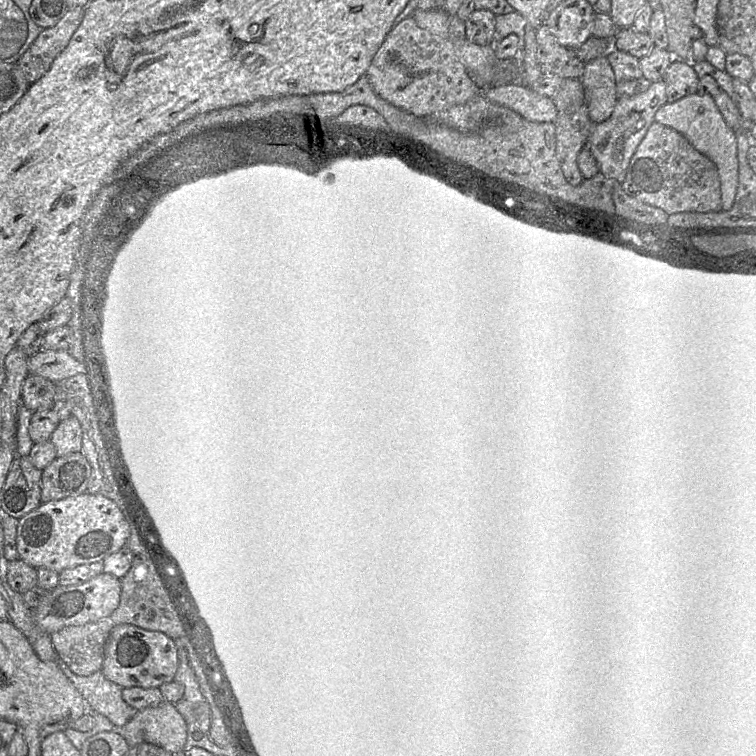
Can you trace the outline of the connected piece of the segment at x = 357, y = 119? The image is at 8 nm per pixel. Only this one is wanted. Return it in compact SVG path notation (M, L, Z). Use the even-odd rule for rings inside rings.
M356 104L345 109L339 116L333 120L334 127L338 126L358 126L371 129L385 129L398 133L392 128L385 116L375 108Z

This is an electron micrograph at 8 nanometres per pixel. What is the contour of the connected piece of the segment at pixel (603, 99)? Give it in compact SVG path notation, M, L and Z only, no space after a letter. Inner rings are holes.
M601 55L585 63L580 81L590 120L596 124L608 119L618 96L614 72L607 56Z

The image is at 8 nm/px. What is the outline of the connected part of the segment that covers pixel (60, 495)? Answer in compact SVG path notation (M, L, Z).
M79 452L56 457L41 476L41 503L75 497L86 493L91 467Z

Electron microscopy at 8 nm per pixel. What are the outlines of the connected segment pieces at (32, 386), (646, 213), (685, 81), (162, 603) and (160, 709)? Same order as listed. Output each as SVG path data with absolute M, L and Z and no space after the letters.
M41 376L25 378L21 392L22 405L31 412L51 410L57 398L56 385Z
M619 181L614 185L613 201L616 213L641 222L666 222L669 215L661 208L644 203L627 194Z
M673 59L664 72L667 102L675 102L697 92L699 77L690 61Z
M133 524L129 527L129 532L126 547L132 554L132 565L126 575L119 579L121 584L120 603L109 620L115 626L130 624L148 631L162 632L173 640L178 639L184 636L184 631L169 596L155 572L145 548L140 543Z
M163 702L138 713L118 732L132 748L147 742L176 754L187 740L187 726L174 704Z

